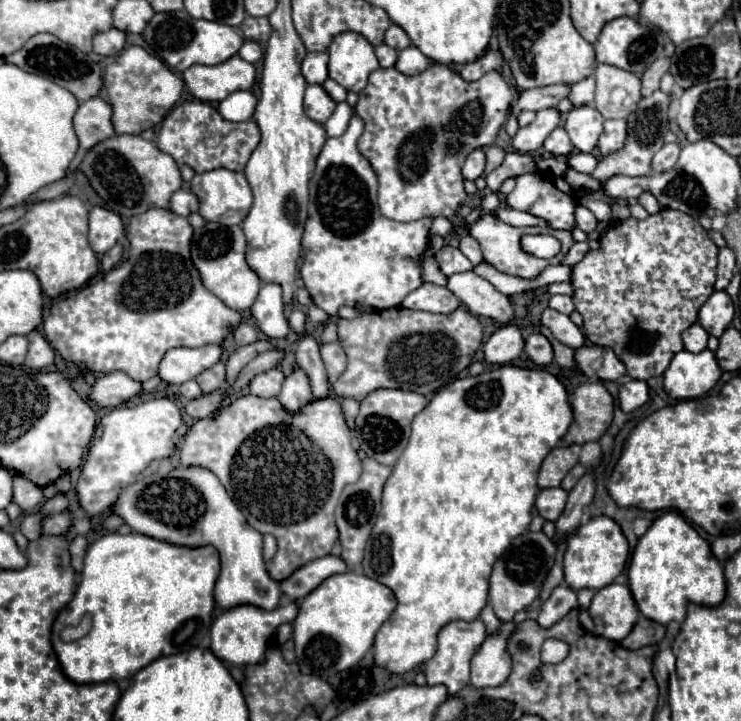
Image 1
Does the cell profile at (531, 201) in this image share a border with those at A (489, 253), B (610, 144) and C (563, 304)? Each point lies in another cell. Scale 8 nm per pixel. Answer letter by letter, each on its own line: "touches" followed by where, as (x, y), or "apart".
A: touches (559, 229)
B: apart
C: apart

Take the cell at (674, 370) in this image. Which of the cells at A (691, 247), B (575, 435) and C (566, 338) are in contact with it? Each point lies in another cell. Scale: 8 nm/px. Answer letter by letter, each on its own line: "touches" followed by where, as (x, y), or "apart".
A: touches (671, 359)
B: apart
C: apart

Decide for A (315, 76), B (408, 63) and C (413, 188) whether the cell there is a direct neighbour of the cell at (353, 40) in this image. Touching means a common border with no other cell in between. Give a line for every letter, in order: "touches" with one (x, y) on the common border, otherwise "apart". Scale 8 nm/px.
A: touches (327, 63)
B: apart
C: touches (367, 80)

